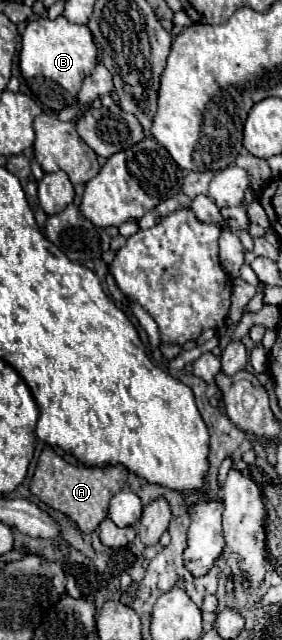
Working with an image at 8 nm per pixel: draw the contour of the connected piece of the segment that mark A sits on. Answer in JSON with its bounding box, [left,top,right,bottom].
[30,447,128,533]

